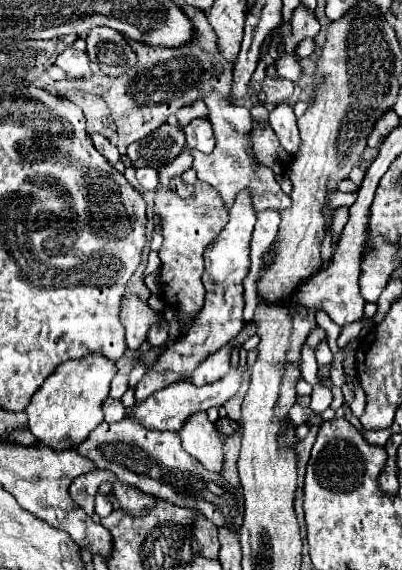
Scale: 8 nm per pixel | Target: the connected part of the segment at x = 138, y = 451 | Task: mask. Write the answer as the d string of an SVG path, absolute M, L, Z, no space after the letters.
M126 416L114 424L102 422L76 450L92 460L96 468L116 474L124 484L172 504L196 508L216 526L228 526L234 530L242 526L242 492L232 488L220 474L206 470L198 460L186 454L178 434L174 432L148 430L136 418Z

